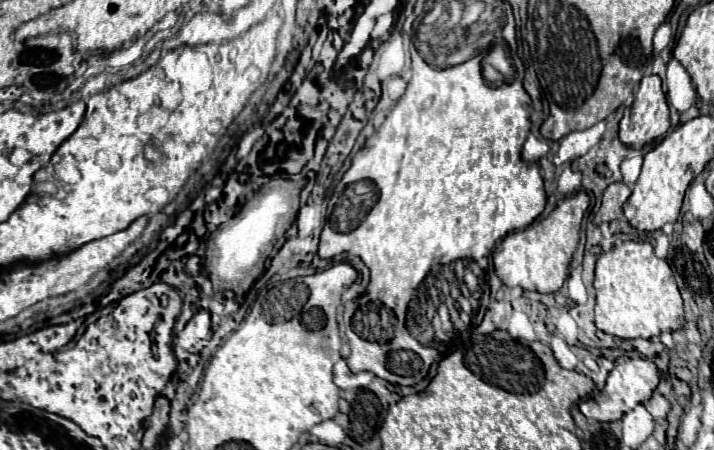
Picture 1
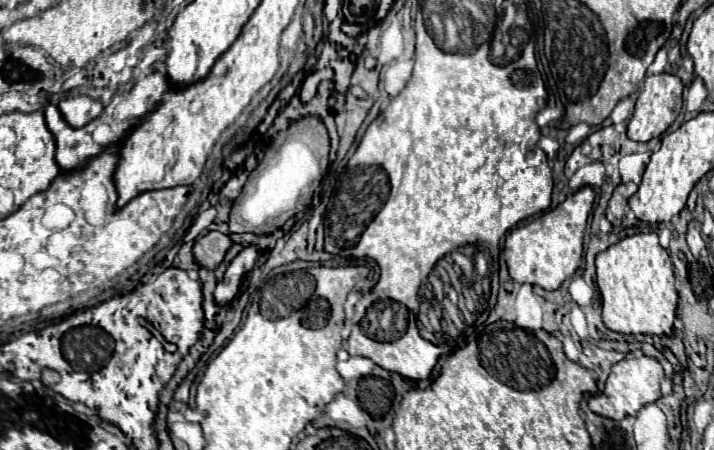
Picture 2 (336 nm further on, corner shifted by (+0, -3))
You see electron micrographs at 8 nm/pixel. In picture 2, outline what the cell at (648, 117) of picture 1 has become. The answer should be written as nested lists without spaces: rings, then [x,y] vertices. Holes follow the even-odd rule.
[[[665,72],[657,76],[647,76],[643,82],[643,90],[635,104],[633,118],[627,124],[627,136],[635,142],[649,142],[661,136],[681,112],[681,92],[683,92],[683,82],[677,76],[671,76]]]

